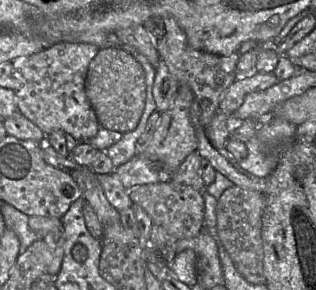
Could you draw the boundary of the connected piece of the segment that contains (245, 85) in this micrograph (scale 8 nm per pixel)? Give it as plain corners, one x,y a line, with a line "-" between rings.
273,72
256,73
253,76
236,80
222,95
217,112
230,117
242,105
246,95
265,90
278,82

